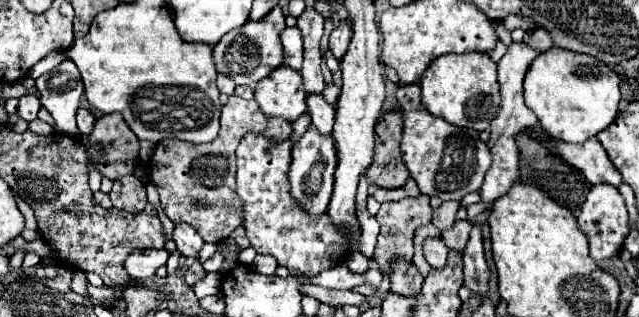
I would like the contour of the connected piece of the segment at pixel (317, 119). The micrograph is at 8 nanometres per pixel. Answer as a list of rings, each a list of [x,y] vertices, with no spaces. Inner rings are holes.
[[[321,95],[317,97],[307,97],[307,109],[311,115],[311,123],[317,127],[321,135],[329,135],[333,129],[333,117],[335,109],[323,101]]]

